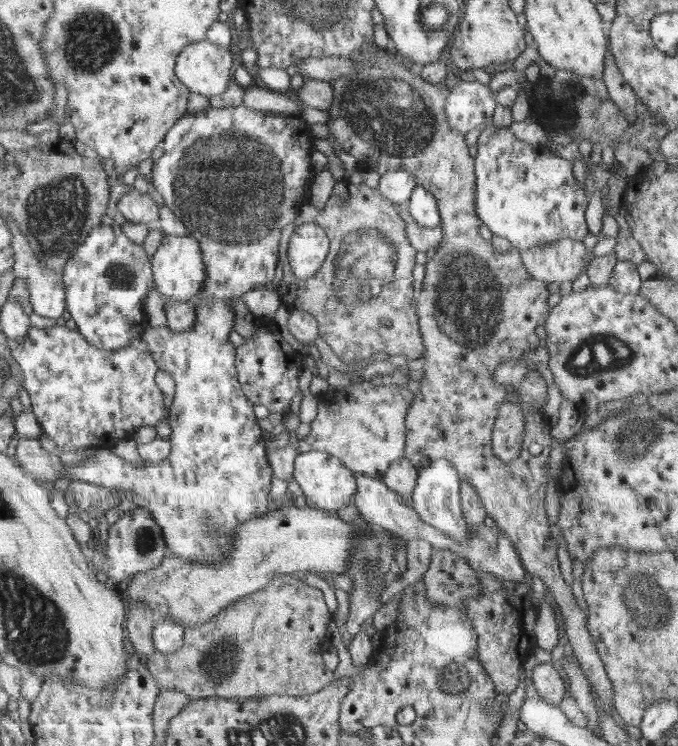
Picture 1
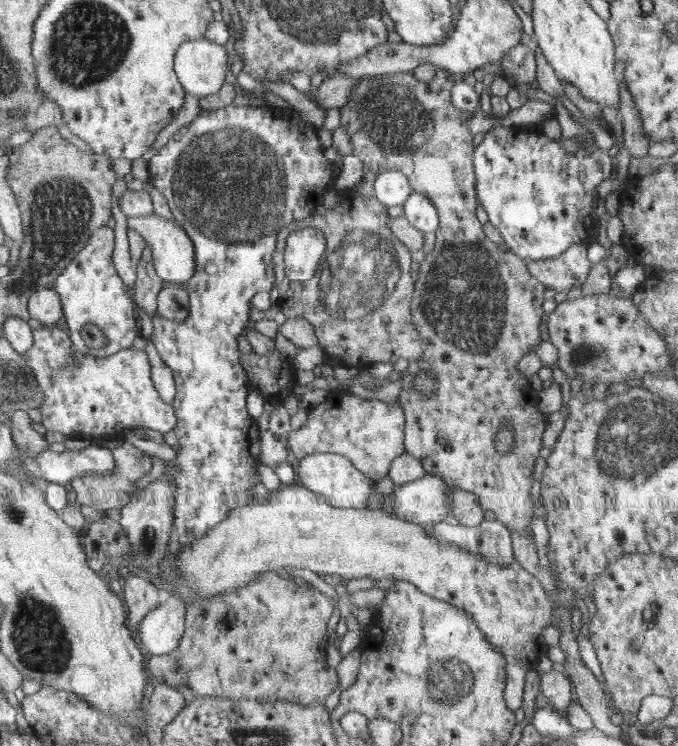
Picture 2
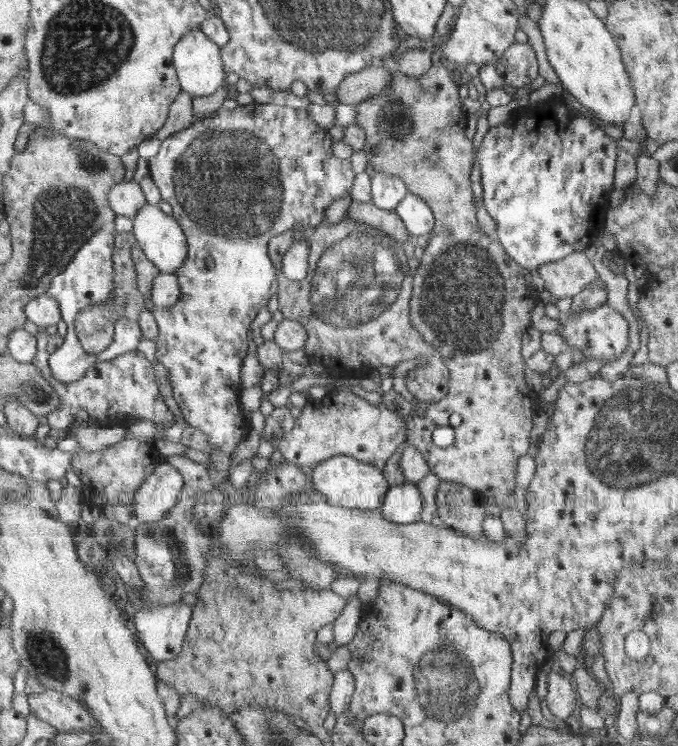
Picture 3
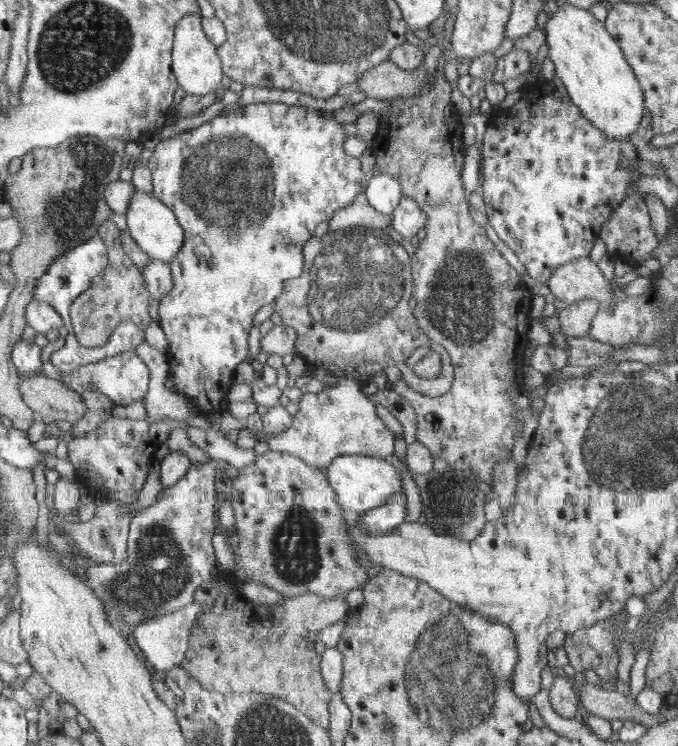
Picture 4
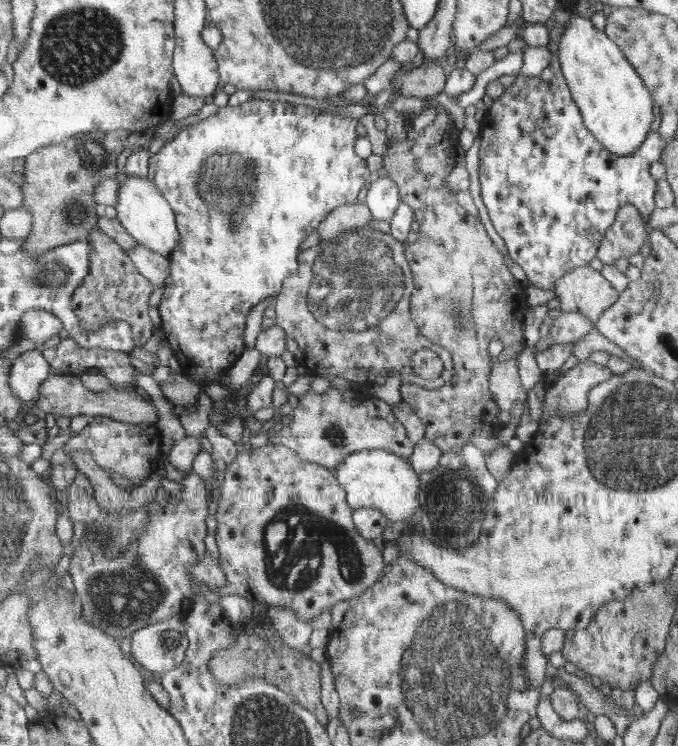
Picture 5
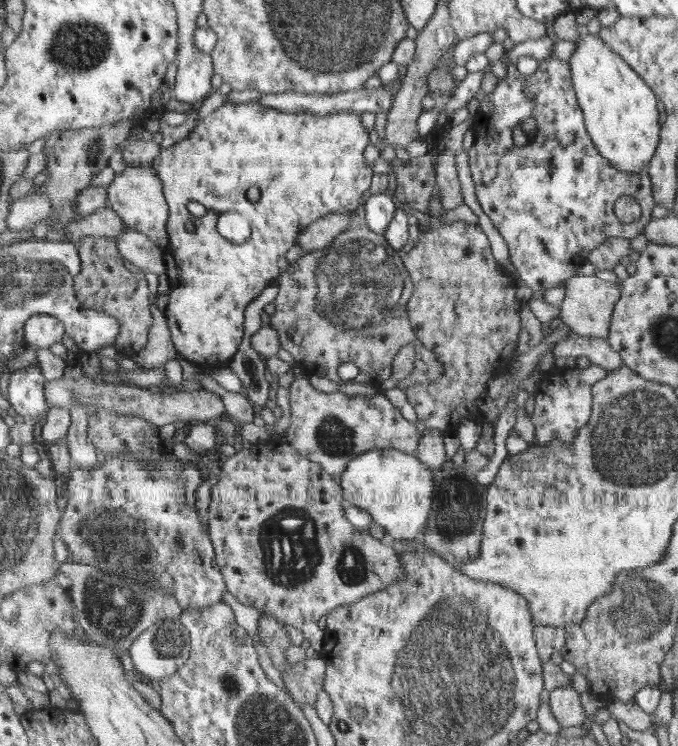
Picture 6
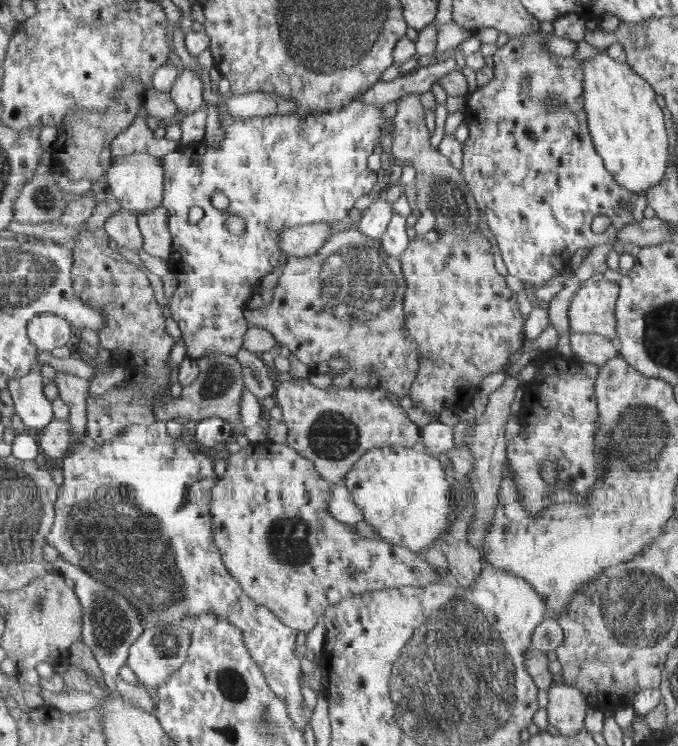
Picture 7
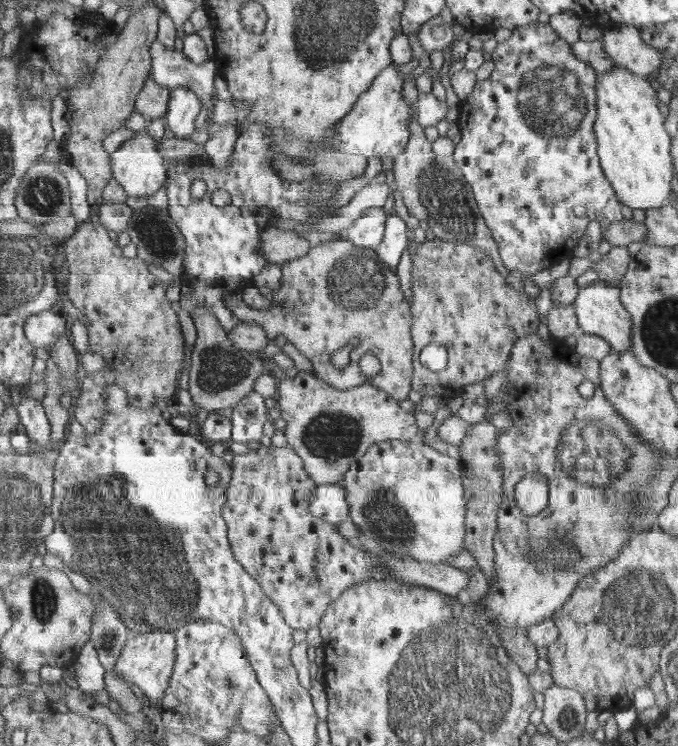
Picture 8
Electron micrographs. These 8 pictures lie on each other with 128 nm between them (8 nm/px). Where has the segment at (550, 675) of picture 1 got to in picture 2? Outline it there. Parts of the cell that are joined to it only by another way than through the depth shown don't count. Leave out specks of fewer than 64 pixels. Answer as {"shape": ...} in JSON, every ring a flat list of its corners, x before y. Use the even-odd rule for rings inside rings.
{"shape":[[565,671,545,672,540,676,541,692,549,700,550,706,557,711,567,713,573,703,573,683]]}

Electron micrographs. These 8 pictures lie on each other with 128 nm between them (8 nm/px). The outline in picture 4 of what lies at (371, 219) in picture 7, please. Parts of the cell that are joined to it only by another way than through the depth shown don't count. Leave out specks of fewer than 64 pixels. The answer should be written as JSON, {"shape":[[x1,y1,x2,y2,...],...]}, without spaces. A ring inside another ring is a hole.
{"shape":[[378,172,369,180,366,194,377,211,392,217,404,198,404,189,396,177]]}

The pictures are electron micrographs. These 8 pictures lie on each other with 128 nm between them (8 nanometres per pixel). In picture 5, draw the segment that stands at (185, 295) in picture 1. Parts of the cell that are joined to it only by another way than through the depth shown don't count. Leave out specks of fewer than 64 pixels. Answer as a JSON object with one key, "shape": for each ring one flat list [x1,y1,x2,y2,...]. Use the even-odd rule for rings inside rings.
{"shape":[[128,175,120,181,120,184,119,201,115,208,116,217,122,226,137,239,139,245,147,245,149,249,171,258,175,247,181,242,181,233,176,224,176,213,172,204,148,176]]}

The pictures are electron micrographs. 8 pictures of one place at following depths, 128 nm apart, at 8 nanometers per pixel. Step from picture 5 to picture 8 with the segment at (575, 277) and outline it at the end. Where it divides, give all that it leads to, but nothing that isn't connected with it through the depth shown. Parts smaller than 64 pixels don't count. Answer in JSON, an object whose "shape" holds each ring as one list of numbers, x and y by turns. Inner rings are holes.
{"shape":[[594,283,581,289,574,303,581,333,597,335,608,340,615,351,627,351,632,348,633,319,631,319,628,308,625,308,623,302,621,302,619,286]]}

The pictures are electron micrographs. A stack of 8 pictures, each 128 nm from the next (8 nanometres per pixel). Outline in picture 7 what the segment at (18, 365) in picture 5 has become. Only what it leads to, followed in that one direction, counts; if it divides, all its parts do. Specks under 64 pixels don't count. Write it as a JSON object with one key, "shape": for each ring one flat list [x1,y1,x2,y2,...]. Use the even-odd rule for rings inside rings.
{"shape":[[35,370,25,376,10,379,7,384,17,414,23,418,25,426,31,428,30,433,40,438,54,419,54,405,44,392,47,382]]}

